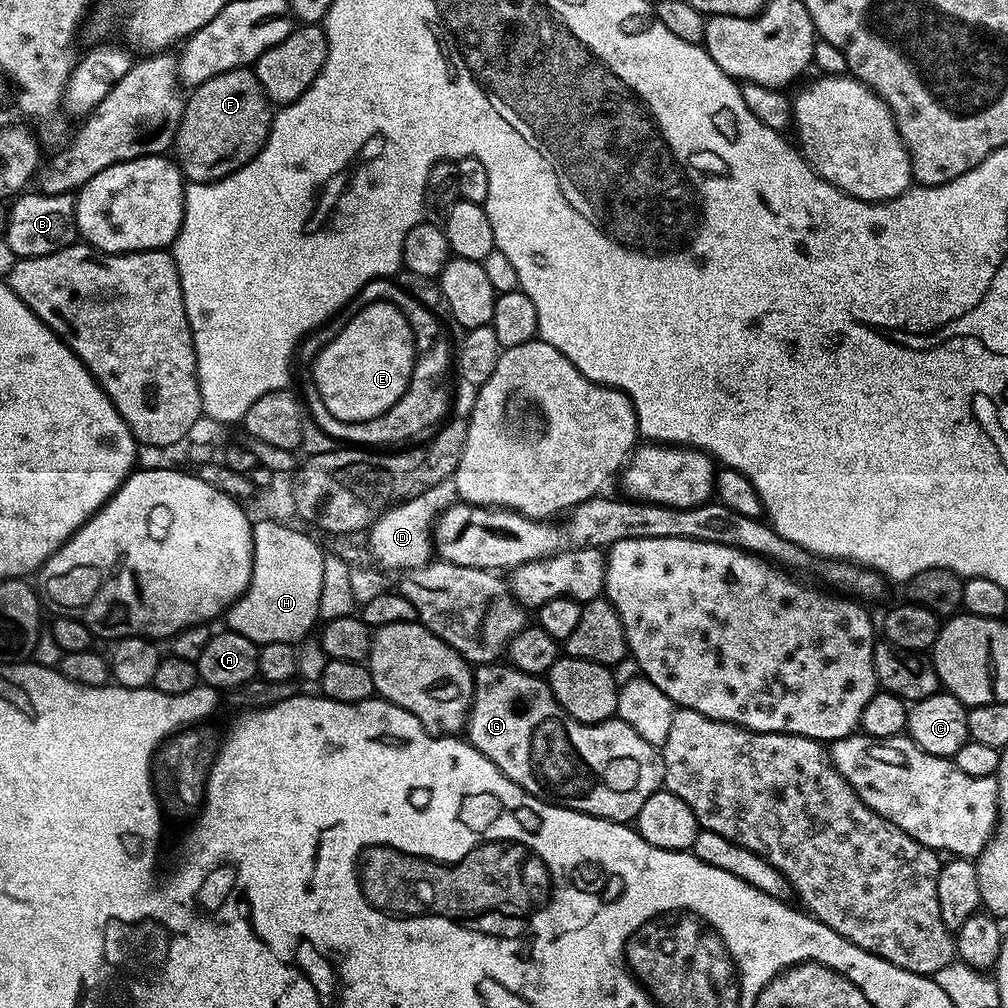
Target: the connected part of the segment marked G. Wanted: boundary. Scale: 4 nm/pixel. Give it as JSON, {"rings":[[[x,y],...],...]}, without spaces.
{"rings":[[[507,662],[481,664],[472,677],[472,709],[468,711],[466,739],[481,754],[490,758],[506,778],[510,778],[522,790],[557,804],[559,808],[578,810],[582,814],[612,820],[615,824],[635,821],[650,794],[661,791],[664,782],[664,757],[661,749],[638,734],[619,718],[603,720],[597,724],[580,724],[554,698],[544,676],[526,674]]]}

